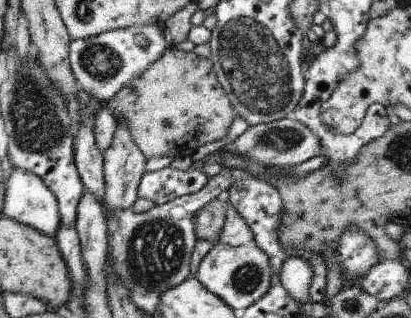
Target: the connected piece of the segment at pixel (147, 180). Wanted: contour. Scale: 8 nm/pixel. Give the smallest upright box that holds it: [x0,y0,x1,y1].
[138,166,209,205]

